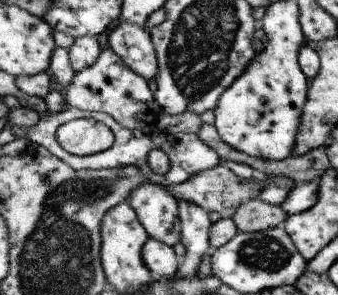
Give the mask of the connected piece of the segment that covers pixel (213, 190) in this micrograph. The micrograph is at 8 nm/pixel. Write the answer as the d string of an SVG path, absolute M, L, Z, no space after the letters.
M218 165L206 171L199 171L191 175L183 183L179 185L169 185L165 187L171 195L174 195L177 201L189 201L195 203L198 207L203 208L207 213L215 212L221 215L221 218L233 218L235 211L242 206L243 202L249 199L258 199L261 189L263 189L263 181L265 177L258 176L249 181L241 181L231 169L227 169L223 165Z

